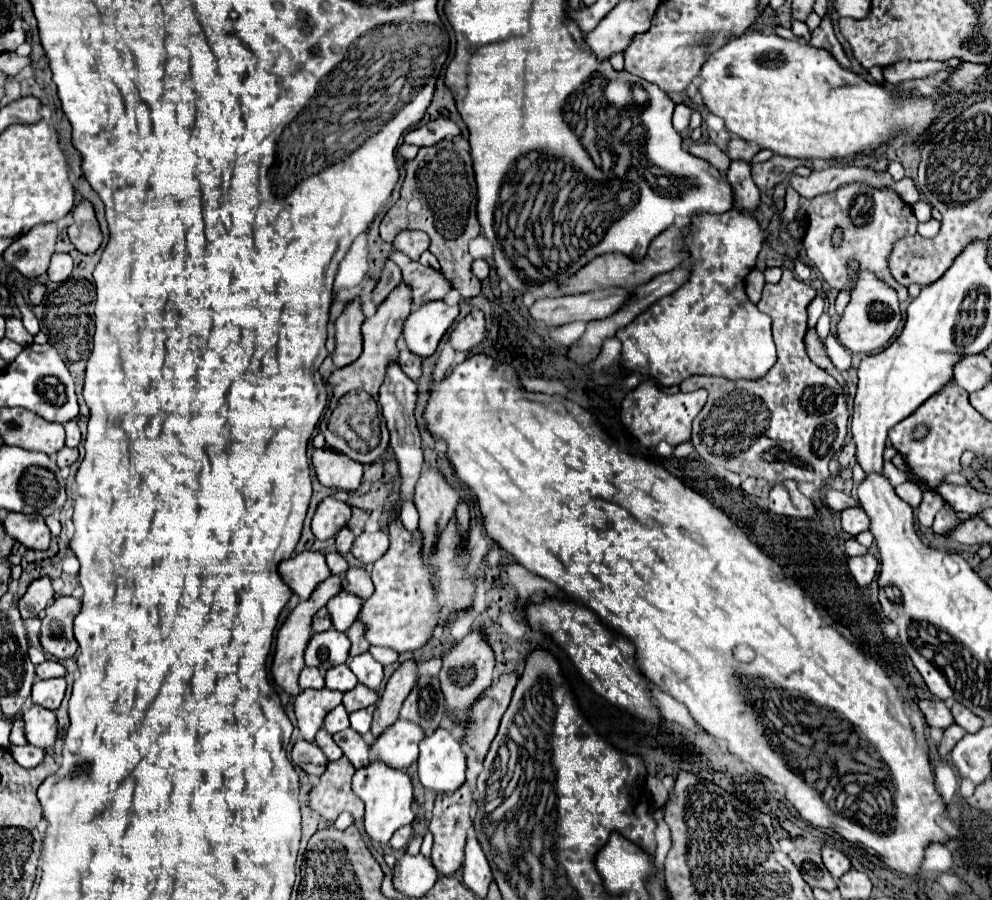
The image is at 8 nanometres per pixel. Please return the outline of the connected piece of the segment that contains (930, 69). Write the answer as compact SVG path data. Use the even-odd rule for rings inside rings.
M901 60L901 62L885 66L883 76L885 76L887 84L899 86L905 80L927 78L927 76L931 76L931 74L940 70L946 70L951 75L954 68L946 67L943 62L907 62L907 60Z

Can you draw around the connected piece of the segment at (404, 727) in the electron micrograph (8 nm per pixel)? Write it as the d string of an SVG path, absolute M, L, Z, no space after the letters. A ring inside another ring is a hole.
M397 720L391 724L381 736L375 738L371 750L375 760L389 764L389 768L407 770L419 756L419 742L423 740L425 732L407 720Z

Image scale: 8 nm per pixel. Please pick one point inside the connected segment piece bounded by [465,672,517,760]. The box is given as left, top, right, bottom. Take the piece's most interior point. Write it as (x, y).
(487, 712)

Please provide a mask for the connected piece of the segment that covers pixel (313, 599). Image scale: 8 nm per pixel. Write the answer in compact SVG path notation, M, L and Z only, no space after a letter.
M331 574L327 580L323 580L315 590L313 594L309 596L309 600L301 600L295 610L287 616L287 620L281 624L279 632L277 632L277 642L275 642L275 654L273 654L273 664L271 664L271 676L273 676L273 684L277 688L281 688L283 692L287 692L291 698L299 694L299 686L297 686L297 678L299 678L299 672L301 668L305 666L303 662L303 650L311 638L311 618L313 614L323 608L337 592L341 592L341 586L343 584L343 576L335 576Z

